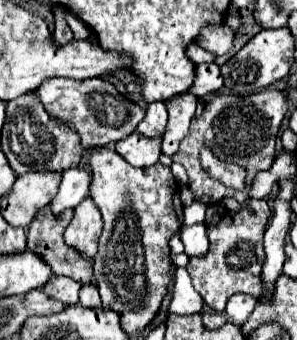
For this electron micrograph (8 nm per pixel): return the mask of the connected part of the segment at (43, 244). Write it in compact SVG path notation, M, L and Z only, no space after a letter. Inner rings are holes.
M43 207L43 209L37 213L37 217L33 219L31 227L29 227L27 247L29 247L29 249L37 249L37 253L41 253L41 257L45 257L45 261L49 263L49 267L53 269L55 275L71 277L71 279L75 279L77 283L87 285L87 283L93 281L93 261L91 261L85 253L79 253L77 249L73 249L71 245L67 245L67 243L65 243L65 237L63 237L63 233L65 233L71 217L73 217L73 211L71 211L71 209L67 209L65 213L61 213L61 217L55 219L55 217L49 213L49 207Z

